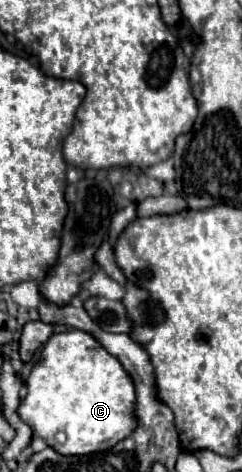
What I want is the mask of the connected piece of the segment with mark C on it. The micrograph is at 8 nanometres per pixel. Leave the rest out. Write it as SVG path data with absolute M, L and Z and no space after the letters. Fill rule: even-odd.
M75 329L49 337L41 351L41 361L37 361L27 379L27 397L17 413L55 451L63 455L89 455L111 449L135 431L135 401L135 383L119 365L119 359L111 357L91 333ZM57 431L67 433L65 443L55 441Z

